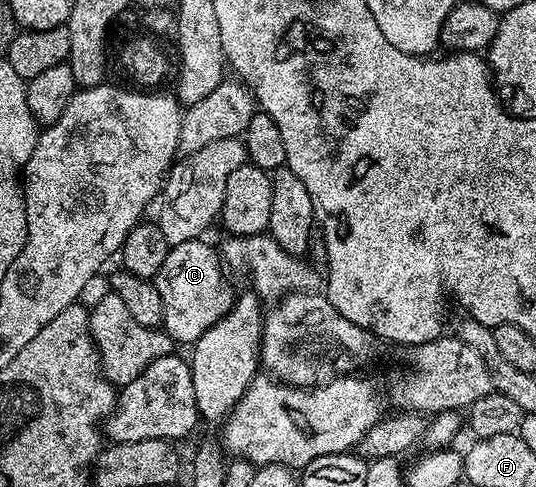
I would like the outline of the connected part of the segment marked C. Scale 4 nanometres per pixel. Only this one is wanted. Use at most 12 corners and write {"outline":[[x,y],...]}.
{"outline":[[173,245],[152,281],[161,327],[193,345],[234,307],[219,253]]}

